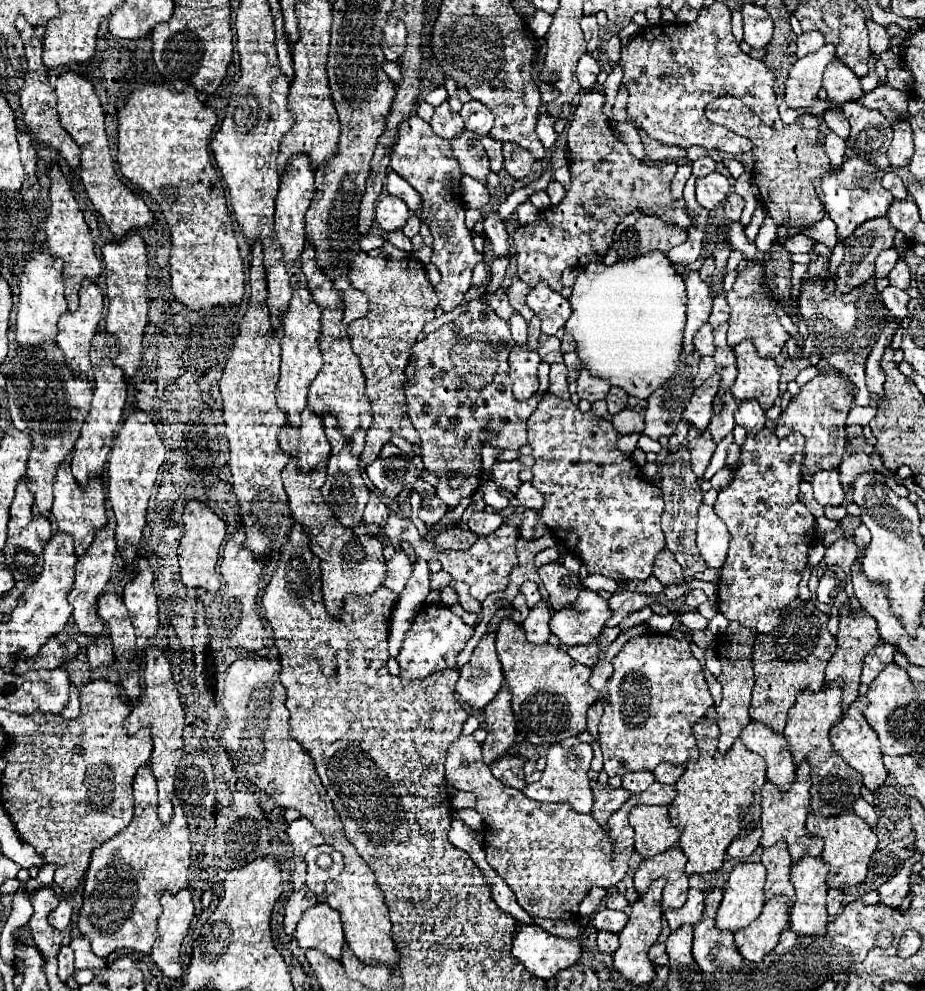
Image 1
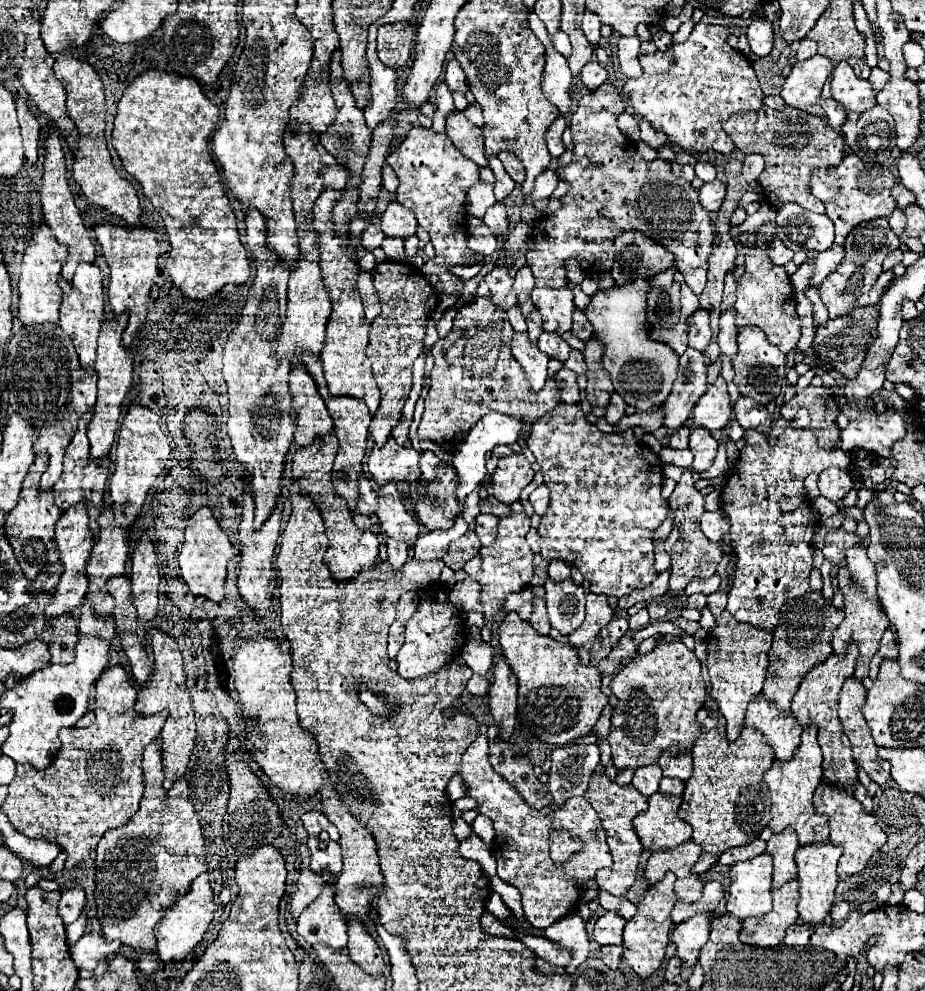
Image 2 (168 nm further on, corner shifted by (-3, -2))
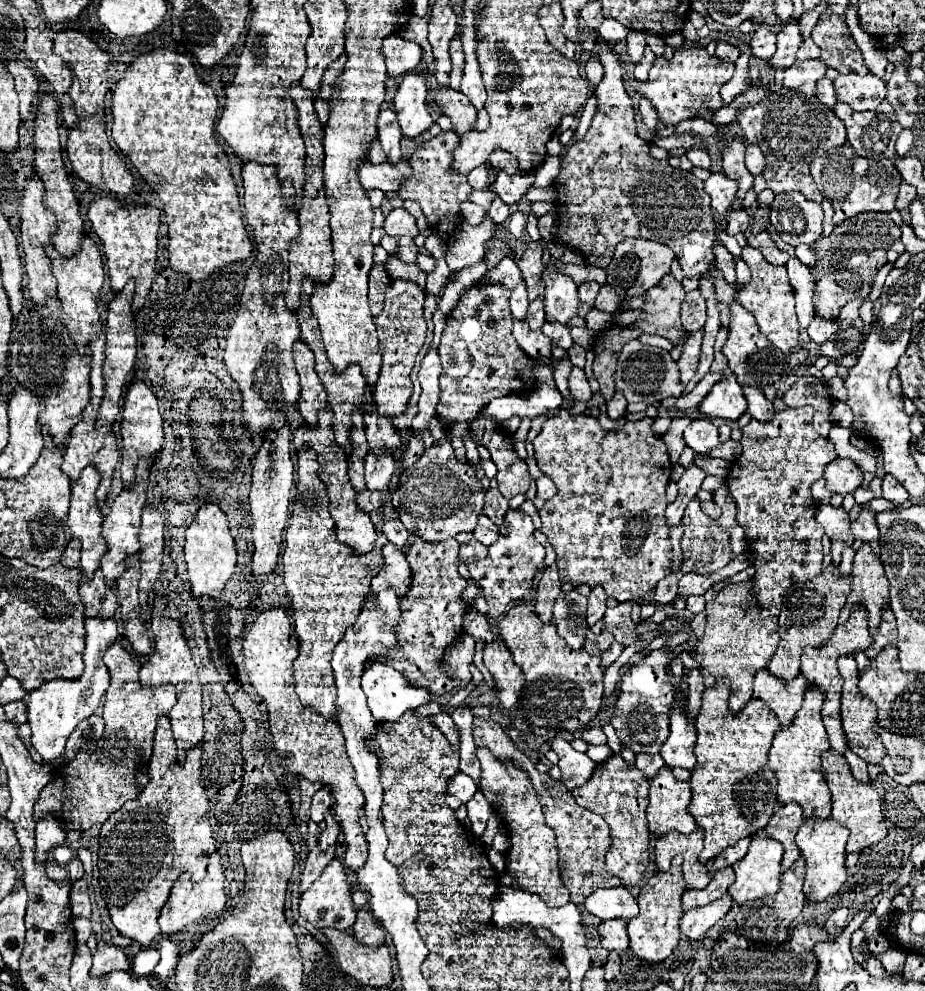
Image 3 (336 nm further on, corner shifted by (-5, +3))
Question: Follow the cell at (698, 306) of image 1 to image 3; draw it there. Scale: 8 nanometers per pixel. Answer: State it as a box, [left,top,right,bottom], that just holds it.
[556,36,714,278]

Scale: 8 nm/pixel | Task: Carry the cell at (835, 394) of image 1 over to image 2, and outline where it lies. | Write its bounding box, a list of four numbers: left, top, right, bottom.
[780,385,840,449]

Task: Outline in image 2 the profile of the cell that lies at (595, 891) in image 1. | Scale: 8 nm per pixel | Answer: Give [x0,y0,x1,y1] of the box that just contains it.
[584,773,648,895]

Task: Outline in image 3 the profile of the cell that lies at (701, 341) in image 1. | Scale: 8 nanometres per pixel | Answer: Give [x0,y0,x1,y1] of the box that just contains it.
[682,290,706,332]

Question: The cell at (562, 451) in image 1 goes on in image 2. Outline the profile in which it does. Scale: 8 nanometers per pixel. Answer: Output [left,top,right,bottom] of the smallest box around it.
[526,403,670,599]

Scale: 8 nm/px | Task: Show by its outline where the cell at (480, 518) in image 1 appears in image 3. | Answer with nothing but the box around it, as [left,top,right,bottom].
[474,514,498,546]

